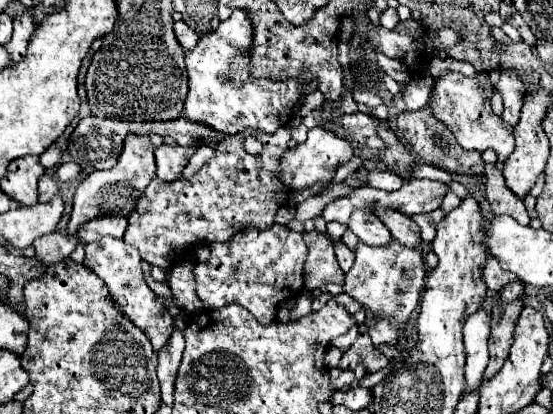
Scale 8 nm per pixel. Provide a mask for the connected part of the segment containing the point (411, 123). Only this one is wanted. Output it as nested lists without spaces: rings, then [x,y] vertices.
[[[428,105],[424,109],[420,109],[420,111],[404,111],[404,113],[400,113],[398,119],[396,119],[396,127],[398,127],[402,139],[412,145],[414,153],[424,163],[436,165],[436,167],[446,169],[448,173],[456,173],[456,175],[484,173],[484,161],[482,161],[480,153],[478,151],[466,151],[466,149],[462,149],[456,143],[454,135],[448,133],[448,129],[438,119],[432,119],[432,111],[428,111]]]

